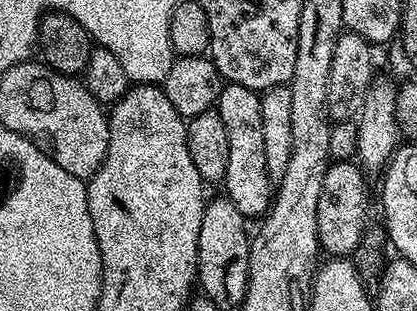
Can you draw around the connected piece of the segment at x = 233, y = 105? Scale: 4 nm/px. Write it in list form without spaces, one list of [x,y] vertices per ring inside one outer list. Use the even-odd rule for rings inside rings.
[[[224,82],[217,104],[221,125],[225,125],[225,133],[229,137],[225,195],[233,205],[237,205],[237,209],[245,217],[266,216],[273,202],[273,180],[267,176],[265,145],[261,137],[261,101],[259,97],[260,92],[249,89],[245,85]]]

